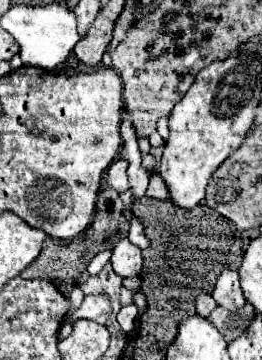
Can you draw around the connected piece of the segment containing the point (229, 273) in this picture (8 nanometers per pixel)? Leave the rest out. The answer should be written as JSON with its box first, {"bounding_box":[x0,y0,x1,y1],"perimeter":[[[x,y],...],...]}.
{"bounding_box":[212,270,246,310],"perimeter":[[[224,270],[218,276],[218,282],[216,282],[216,288],[212,290],[212,296],[220,306],[224,306],[228,310],[242,308],[242,304],[246,300],[244,300],[242,288],[240,288],[240,274],[234,270]]]}

